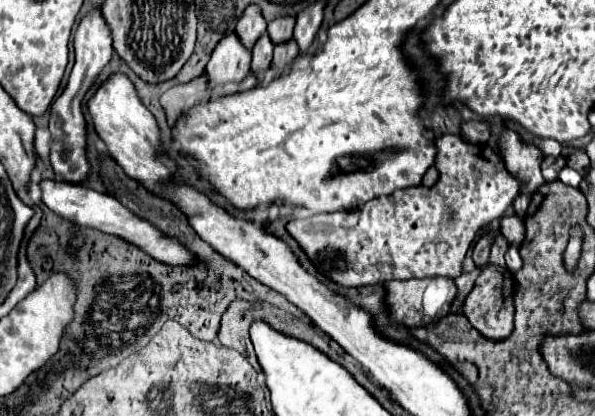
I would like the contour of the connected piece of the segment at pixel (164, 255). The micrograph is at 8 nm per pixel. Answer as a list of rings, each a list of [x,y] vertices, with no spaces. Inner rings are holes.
[[[41,180],[39,186],[41,186],[43,204],[51,212],[55,212],[57,216],[65,218],[71,224],[95,228],[95,230],[101,230],[101,232],[107,232],[107,234],[113,234],[113,236],[121,236],[127,242],[131,242],[131,244],[139,246],[141,250],[145,250],[155,260],[165,262],[165,264],[175,266],[175,264],[195,264],[197,262],[197,258],[187,248],[183,248],[177,240],[163,236],[149,222],[137,218],[133,212],[129,212],[125,206],[121,206],[115,198],[111,198],[107,194],[95,192],[95,190],[91,190],[83,184],[73,184],[73,182],[65,182],[65,180]]]

